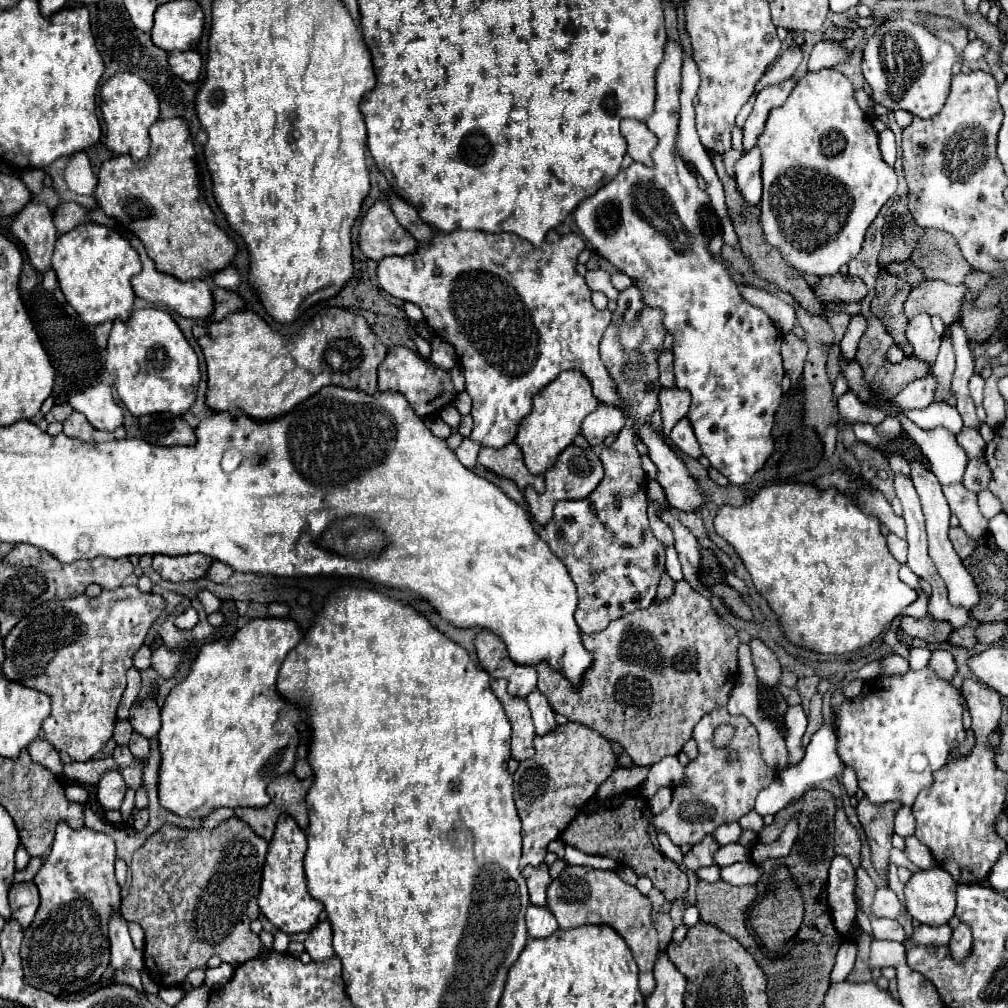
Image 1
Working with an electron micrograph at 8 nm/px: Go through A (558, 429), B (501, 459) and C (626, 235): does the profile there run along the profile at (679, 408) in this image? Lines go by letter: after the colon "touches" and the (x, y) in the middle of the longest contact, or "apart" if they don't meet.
A: apart
B: apart
C: touches (689, 396)

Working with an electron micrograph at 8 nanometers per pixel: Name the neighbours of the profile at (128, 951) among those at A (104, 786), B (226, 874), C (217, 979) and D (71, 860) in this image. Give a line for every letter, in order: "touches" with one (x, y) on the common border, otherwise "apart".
A: apart
B: touches (144, 960)
C: apart
D: touches (108, 940)

